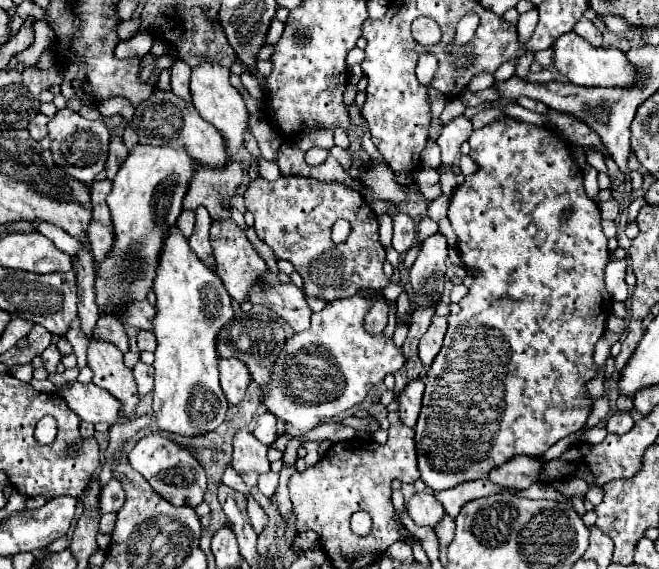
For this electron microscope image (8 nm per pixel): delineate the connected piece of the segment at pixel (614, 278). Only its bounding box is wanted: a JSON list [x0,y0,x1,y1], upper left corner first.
[606,261,628,301]

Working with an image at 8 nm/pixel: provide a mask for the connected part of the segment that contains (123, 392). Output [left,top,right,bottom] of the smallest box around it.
[88,339,140,421]

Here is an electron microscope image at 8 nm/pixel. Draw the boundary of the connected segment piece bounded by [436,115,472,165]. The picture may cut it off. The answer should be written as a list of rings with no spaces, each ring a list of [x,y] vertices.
[[[458,115],[450,123],[446,123],[436,141],[442,149],[442,163],[454,165],[456,157],[460,155],[460,145],[468,141],[470,135],[472,135],[472,123],[464,115]]]

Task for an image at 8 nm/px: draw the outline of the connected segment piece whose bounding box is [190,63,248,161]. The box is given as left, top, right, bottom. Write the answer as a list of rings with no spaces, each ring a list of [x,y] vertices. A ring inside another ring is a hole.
[[[200,65],[196,69],[192,69],[192,77],[190,77],[190,91],[194,91],[194,107],[198,109],[198,113],[212,125],[216,125],[216,129],[220,131],[222,139],[224,139],[224,149],[228,153],[228,161],[236,159],[240,149],[244,149],[244,133],[246,133],[246,123],[248,123],[248,109],[246,103],[240,95],[240,91],[236,87],[232,87],[232,83],[228,81],[230,71],[222,65]]]

